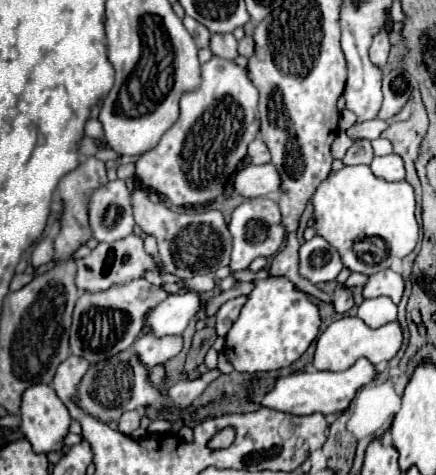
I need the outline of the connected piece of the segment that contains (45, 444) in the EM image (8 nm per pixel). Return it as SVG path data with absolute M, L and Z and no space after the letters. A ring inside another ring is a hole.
M34 384L24 390L20 414L20 430L26 434L26 440L30 440L34 452L48 454L62 448L62 438L72 418L50 384Z

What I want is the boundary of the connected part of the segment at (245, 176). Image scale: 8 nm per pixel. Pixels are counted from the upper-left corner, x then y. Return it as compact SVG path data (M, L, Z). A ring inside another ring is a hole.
M272 164L246 166L234 174L234 190L244 198L258 198L278 192L280 176Z

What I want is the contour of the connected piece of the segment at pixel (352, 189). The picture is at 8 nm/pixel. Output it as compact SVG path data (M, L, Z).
M344 166L332 172L314 192L314 230L328 240L340 254L350 272L374 274L386 270L392 260L408 256L418 242L418 224L414 216L414 188L406 182L384 182L376 178L370 166Z

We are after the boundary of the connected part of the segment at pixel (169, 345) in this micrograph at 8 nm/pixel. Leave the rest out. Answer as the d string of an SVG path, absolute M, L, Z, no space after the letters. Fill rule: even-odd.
M146 334L134 342L134 350L146 368L164 364L166 360L176 356L180 348L182 348L180 336L164 336L160 340L160 338L154 338L152 334Z

